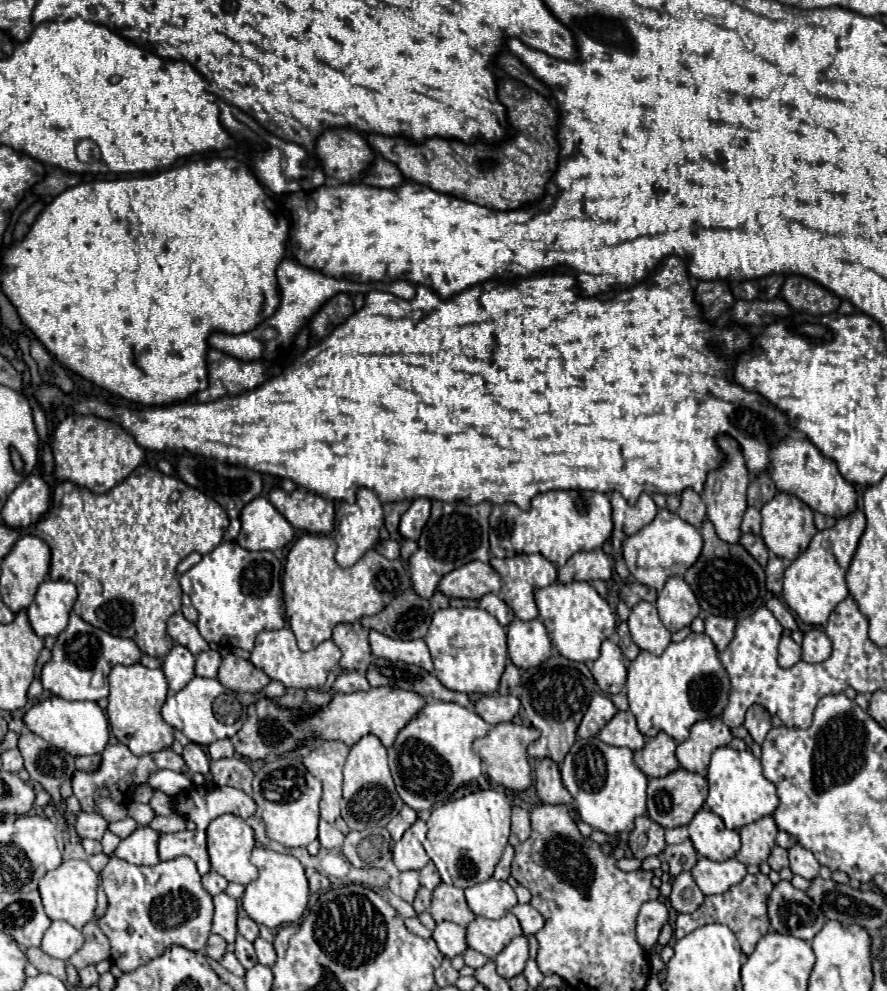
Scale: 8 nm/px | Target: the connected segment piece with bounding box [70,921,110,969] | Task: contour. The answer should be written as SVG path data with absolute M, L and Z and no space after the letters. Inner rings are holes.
M90 921L84 925L82 929L84 935L84 945L80 951L76 951L76 955L72 955L70 963L76 969L84 969L92 963L100 963L104 959L110 959L110 943L108 937L102 933L102 929L98 927L96 921Z

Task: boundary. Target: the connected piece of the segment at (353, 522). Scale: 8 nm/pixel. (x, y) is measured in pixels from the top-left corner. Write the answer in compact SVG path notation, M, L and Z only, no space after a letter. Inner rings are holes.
M362 489L356 493L356 501L354 503L342 503L340 505L340 513L338 513L338 529L336 529L336 543L338 543L338 551L336 551L336 563L340 567L352 567L368 549L372 549L378 541L378 531L384 525L384 511L382 511L382 503L378 501L378 497L368 491Z

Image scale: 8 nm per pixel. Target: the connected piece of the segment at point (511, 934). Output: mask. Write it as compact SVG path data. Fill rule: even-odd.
M506 913L500 919L476 917L466 927L466 945L492 959L520 933L520 923L512 913Z

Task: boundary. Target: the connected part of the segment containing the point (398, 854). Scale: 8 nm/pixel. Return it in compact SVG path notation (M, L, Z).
M418 819L408 829L408 833L394 845L392 857L394 857L394 865L400 871L410 871L410 869L420 871L430 861L422 845L422 842L426 841L427 832L427 824Z

